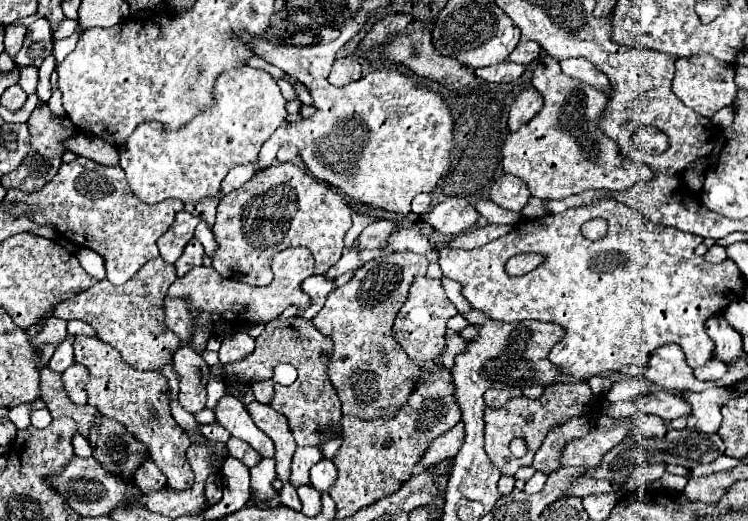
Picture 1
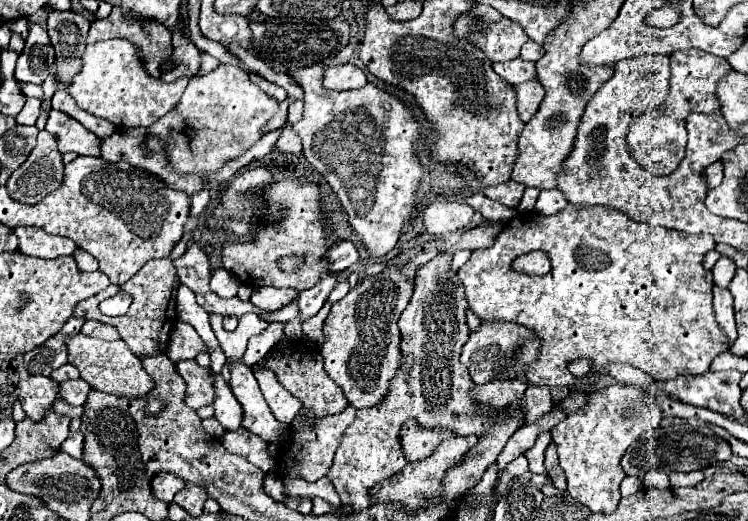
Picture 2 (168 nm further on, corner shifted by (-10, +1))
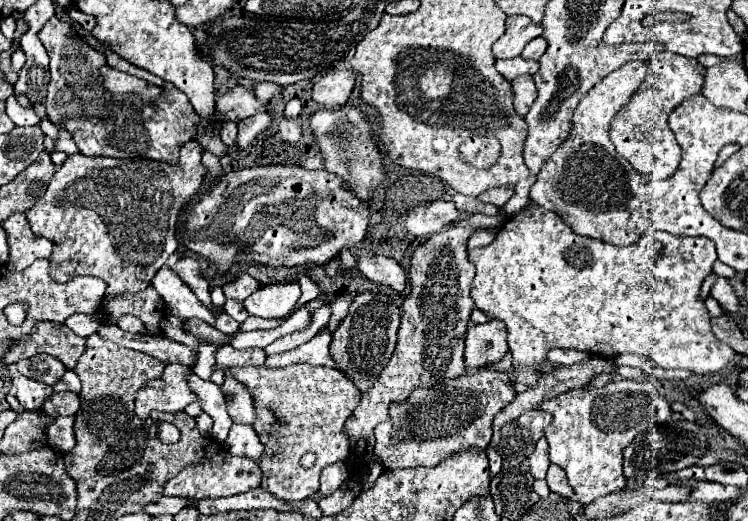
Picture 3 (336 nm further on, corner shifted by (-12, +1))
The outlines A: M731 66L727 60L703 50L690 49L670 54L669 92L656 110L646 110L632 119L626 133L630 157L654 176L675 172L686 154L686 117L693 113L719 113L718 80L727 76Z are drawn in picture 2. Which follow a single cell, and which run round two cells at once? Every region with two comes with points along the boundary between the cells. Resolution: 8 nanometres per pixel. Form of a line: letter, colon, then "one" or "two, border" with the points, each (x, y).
A: one

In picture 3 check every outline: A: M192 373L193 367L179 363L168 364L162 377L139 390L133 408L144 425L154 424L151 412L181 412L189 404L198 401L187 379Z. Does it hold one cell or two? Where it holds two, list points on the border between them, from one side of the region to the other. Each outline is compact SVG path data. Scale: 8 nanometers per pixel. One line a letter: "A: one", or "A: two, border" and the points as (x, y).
A: one

